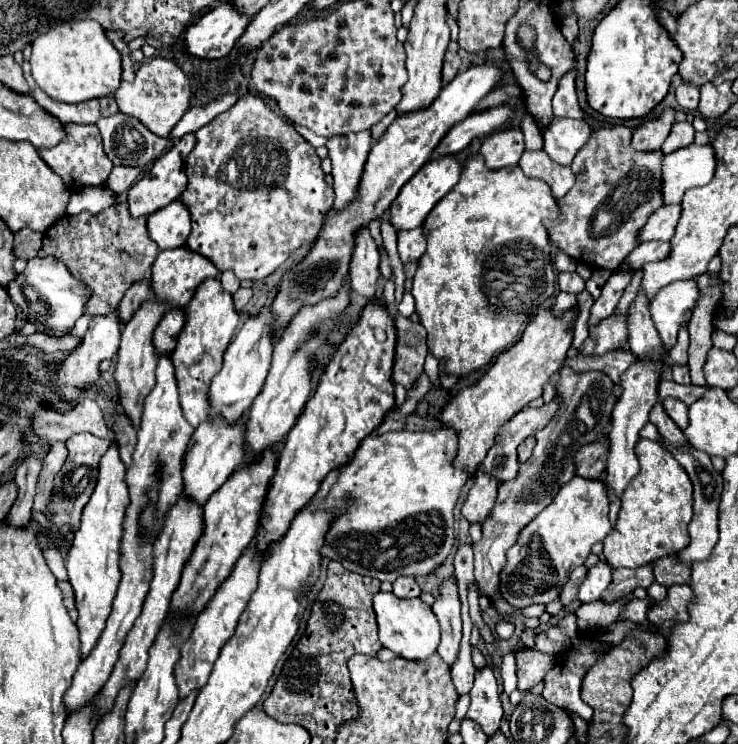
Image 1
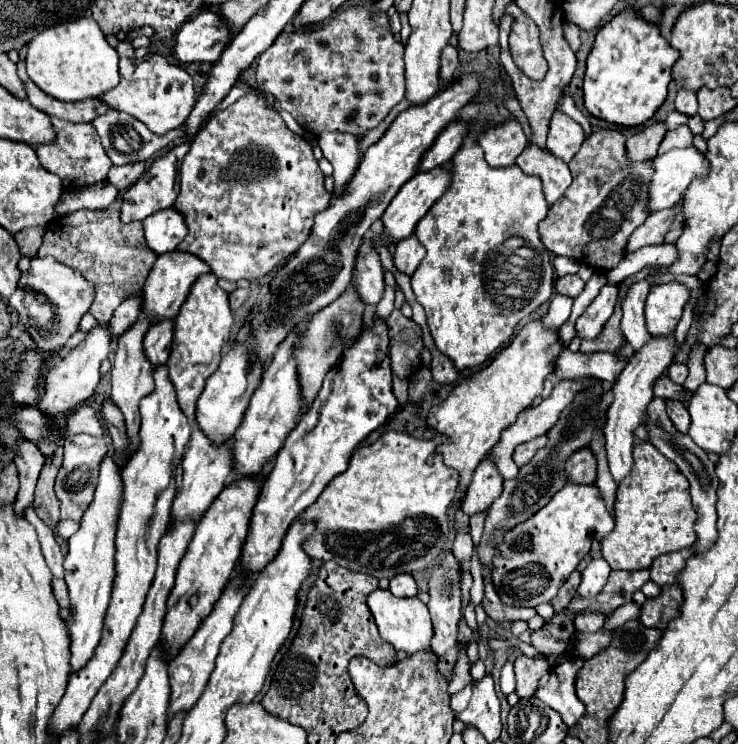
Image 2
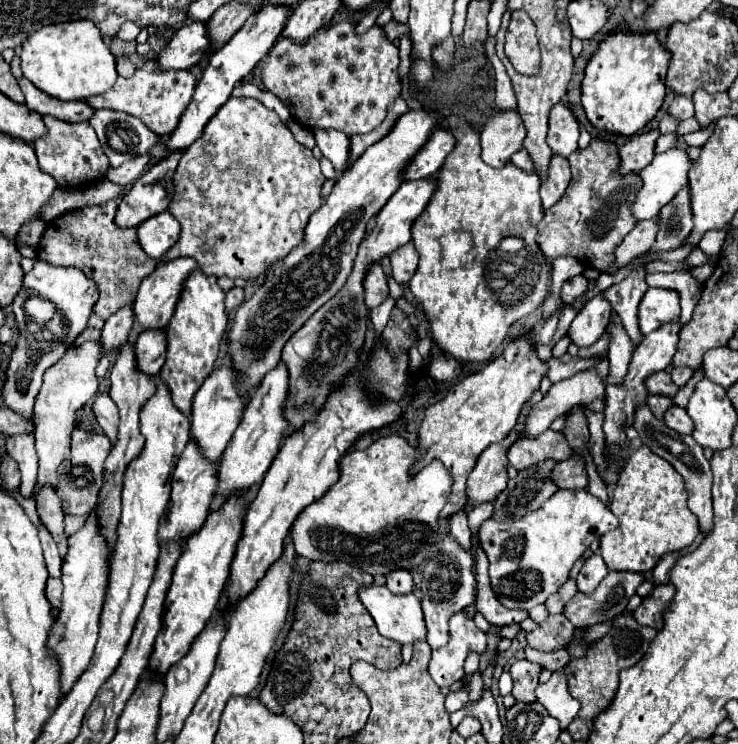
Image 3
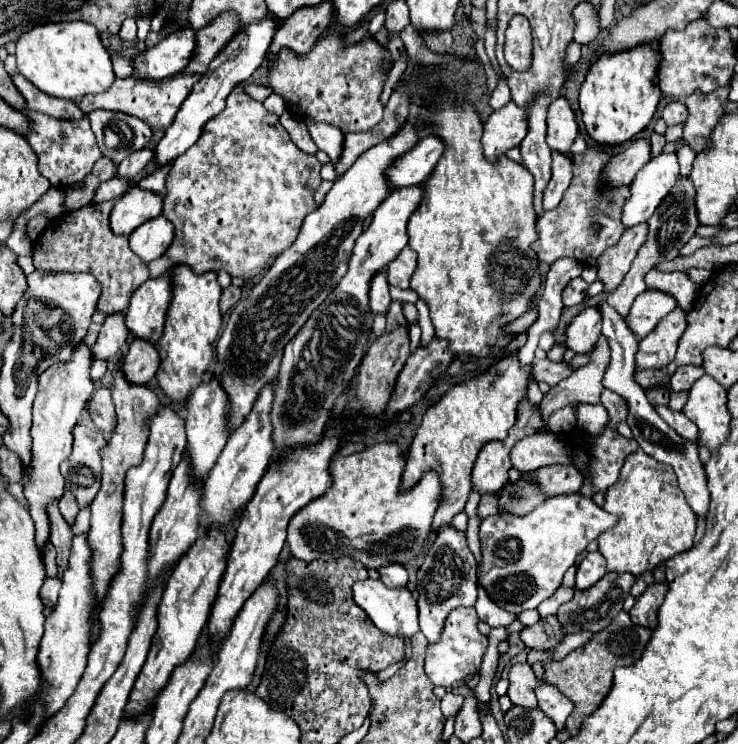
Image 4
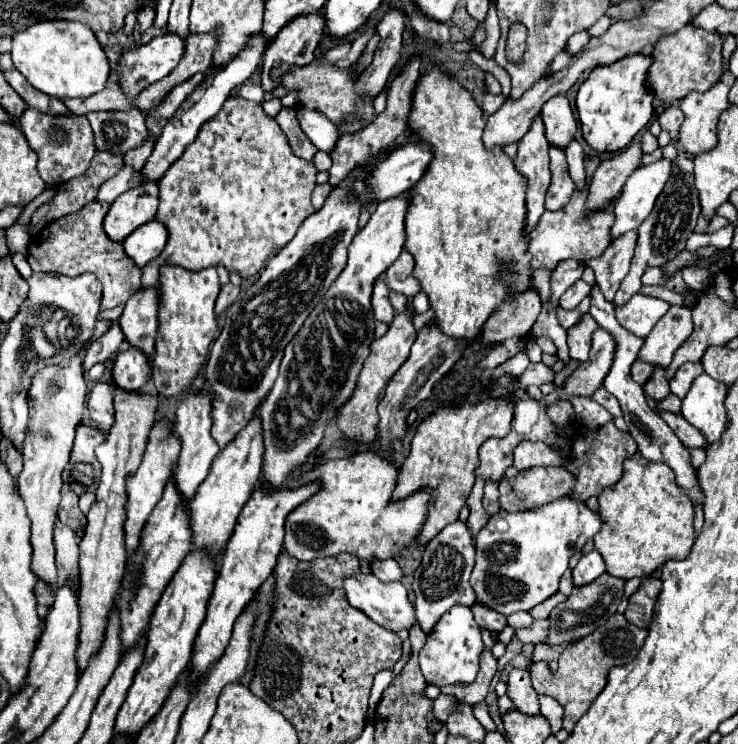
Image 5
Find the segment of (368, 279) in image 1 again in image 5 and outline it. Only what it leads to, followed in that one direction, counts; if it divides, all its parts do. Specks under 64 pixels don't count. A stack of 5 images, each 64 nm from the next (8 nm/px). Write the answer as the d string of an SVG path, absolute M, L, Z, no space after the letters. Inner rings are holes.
M378 280L374 284L374 294L372 294L372 310L374 310L374 318L390 324L394 318L394 308L388 300L388 286L384 284L384 280Z

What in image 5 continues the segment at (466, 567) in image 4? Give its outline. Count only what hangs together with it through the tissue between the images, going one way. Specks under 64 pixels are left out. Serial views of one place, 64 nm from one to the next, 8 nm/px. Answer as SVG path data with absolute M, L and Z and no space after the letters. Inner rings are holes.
M456 520L448 524L436 538L426 544L420 566L414 570L412 588L416 592L416 618L424 632L430 632L438 618L454 604L474 604L474 592L470 586L470 572L474 568L474 544L472 532L466 522Z

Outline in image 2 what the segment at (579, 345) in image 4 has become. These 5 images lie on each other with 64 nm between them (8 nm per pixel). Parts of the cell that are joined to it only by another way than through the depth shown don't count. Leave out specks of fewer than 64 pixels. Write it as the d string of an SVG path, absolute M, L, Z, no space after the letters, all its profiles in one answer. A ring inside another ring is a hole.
M606 284L600 290L600 294L592 300L592 304L584 310L584 314L576 320L574 330L580 340L594 340L602 332L604 324L614 312L618 292L620 292L618 284Z

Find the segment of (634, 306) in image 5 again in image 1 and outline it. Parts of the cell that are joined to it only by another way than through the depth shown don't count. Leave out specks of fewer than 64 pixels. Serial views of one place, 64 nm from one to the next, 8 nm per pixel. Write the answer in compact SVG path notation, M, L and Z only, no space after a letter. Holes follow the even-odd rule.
M680 280L668 284L656 294L656 300L650 300L652 322L656 324L664 346L670 350L676 344L676 336L682 324L692 316L692 308L698 298L698 286L694 280Z

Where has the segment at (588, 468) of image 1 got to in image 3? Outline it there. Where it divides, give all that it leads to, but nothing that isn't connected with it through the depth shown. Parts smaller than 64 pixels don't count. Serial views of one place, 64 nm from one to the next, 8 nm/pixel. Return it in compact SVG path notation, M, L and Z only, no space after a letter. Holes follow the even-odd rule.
M572 456L566 462L558 462L556 468L552 468L550 480L560 490L582 490L582 488L586 488L588 476L584 470L584 460L580 456Z

